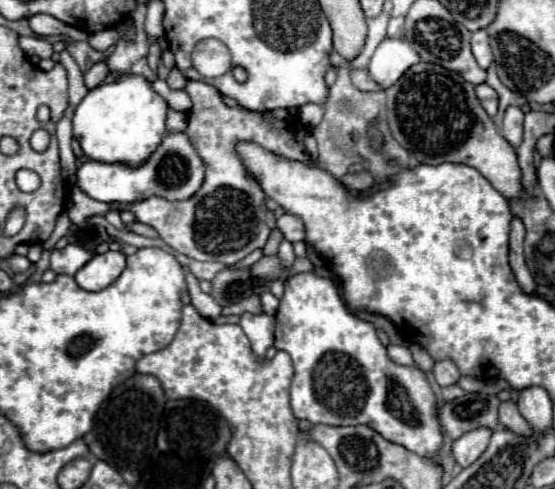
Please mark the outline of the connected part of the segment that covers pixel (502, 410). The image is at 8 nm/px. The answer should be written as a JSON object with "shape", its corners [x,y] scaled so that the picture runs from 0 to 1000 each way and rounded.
{"shape":[[[924,820],[903,824],[903,832],[899,832],[899,865],[910,877],[932,885],[932,890],[946,890],[946,894],[960,890],[960,877],[953,873],[953,865],[946,865],[946,857],[939,853],[939,845],[935,845],[935,836],[932,836],[932,828]]]}

